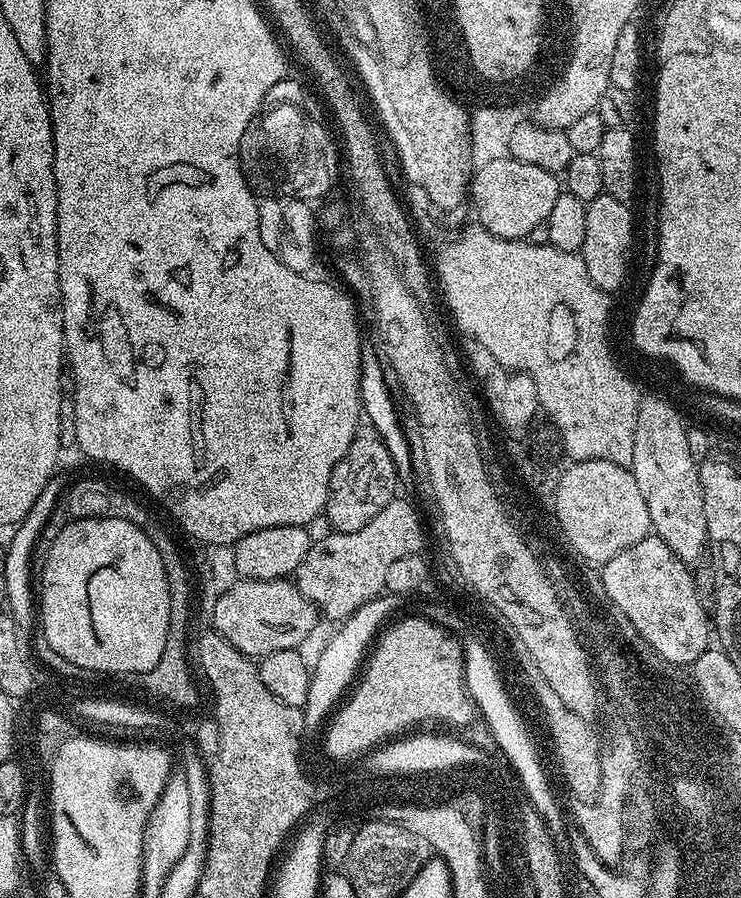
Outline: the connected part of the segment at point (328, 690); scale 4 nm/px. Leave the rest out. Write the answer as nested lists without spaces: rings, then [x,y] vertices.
[[[379,596],[366,603],[366,605],[359,607],[354,615],[344,620],[341,631],[331,639],[323,650],[319,663],[312,672],[307,706],[303,708],[304,726],[309,733],[316,731],[321,723],[322,726],[327,721],[331,712],[335,709],[334,704],[336,702],[338,704],[345,697],[346,688],[353,685],[354,676],[356,674],[357,677],[361,664],[369,651],[368,644],[372,634],[377,635],[379,633],[378,628],[384,620],[383,600],[384,598]]]

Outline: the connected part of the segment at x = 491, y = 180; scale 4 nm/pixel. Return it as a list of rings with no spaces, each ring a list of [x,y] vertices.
[[[503,156],[475,169],[470,185],[470,204],[476,207],[479,227],[503,240],[522,240],[532,236],[534,226],[547,221],[561,191],[557,173]]]

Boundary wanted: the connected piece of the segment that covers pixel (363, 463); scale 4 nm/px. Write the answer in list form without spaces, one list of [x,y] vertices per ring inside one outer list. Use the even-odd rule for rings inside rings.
[[[358,434],[350,442],[346,454],[332,471],[328,487],[328,501],[324,503],[323,515],[328,516],[328,528],[333,532],[362,530],[378,510],[397,499],[398,483],[390,452],[379,436]]]

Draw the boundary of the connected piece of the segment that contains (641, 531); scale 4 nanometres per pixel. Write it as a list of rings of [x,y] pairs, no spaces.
[[[578,460],[572,471],[563,475],[559,493],[560,519],[572,543],[580,548],[584,555],[593,560],[606,562],[614,558],[622,550],[634,546],[639,540],[644,540],[653,531],[650,513],[646,508],[646,501],[638,490],[638,485],[631,471],[625,465],[606,462],[605,460]]]

